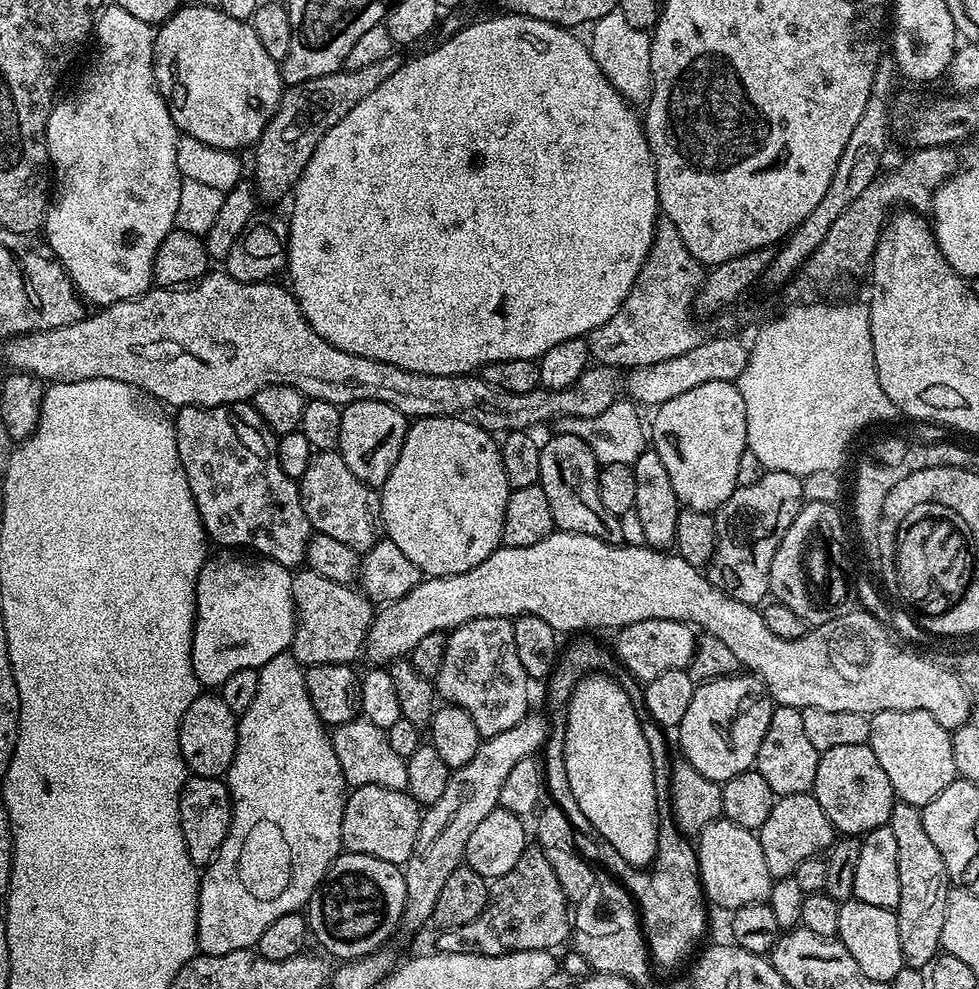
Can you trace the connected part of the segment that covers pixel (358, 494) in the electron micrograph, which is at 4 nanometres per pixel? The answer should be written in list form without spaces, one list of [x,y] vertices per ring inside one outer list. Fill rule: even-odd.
[[[339,451],[316,452],[298,483],[302,510],[306,510],[306,518],[316,532],[330,534],[330,538],[350,546],[357,554],[369,552],[382,539],[379,491],[373,485],[354,478]]]

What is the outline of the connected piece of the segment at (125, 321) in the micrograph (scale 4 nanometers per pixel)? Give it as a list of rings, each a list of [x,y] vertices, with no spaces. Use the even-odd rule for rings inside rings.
[[[216,270],[209,271],[208,275],[203,276],[197,283],[178,288],[153,286],[142,296],[135,296],[132,300],[114,302],[93,312],[96,312],[93,316],[92,313],[85,315],[83,320],[74,322],[70,326],[43,328],[40,332],[26,332],[22,336],[14,336],[3,341],[4,360],[9,364],[7,367],[13,372],[29,372],[30,374],[34,374],[39,380],[45,382],[82,382],[90,378],[110,378],[114,382],[126,382],[130,387],[143,393],[145,397],[153,396],[154,399],[161,400],[164,404],[173,404],[173,409],[176,410],[190,407],[217,408],[219,404],[248,402],[251,401],[252,395],[254,395],[255,392],[262,390],[262,386],[285,384],[286,386],[294,386],[308,400],[325,400],[326,402],[334,402],[341,406],[353,404],[359,400],[386,402],[386,406],[394,406],[394,410],[398,410],[409,418],[419,418],[422,416],[459,416],[461,420],[469,420],[471,424],[476,424],[479,428],[484,428],[487,432],[493,434],[532,430],[535,429],[535,424],[544,424],[547,420],[559,422],[566,416],[592,420],[594,414],[602,414],[602,410],[609,408],[622,392],[621,373],[617,371],[617,369],[609,368],[606,364],[589,366],[578,378],[578,382],[574,382],[570,387],[563,388],[557,392],[552,392],[548,388],[539,387],[535,388],[533,392],[527,392],[526,394],[514,394],[510,390],[502,390],[501,388],[490,386],[478,374],[469,374],[466,376],[422,374],[414,370],[402,370],[398,366],[387,364],[386,362],[362,358],[358,354],[346,354],[346,350],[338,350],[338,346],[330,346],[330,342],[326,342],[326,338],[322,338],[322,334],[318,334],[312,329],[310,322],[306,322],[306,318],[302,314],[302,310],[298,306],[295,296],[292,295],[287,287],[279,288],[276,282],[243,284],[242,282],[238,282],[238,278],[234,278],[226,270],[220,270],[220,272],[216,272]]]

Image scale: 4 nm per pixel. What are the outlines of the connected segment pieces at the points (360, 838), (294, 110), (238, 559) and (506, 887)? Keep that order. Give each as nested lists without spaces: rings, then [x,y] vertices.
[[[362,786],[347,793],[342,814],[340,843],[343,851],[370,854],[382,862],[403,865],[414,850],[420,829],[421,805],[406,790],[386,790],[386,786]]]
[[[387,56],[378,62],[372,62],[370,66],[364,66],[362,70],[341,70],[326,74],[322,78],[310,78],[301,84],[285,87],[275,114],[254,145],[254,187],[261,201],[280,200],[295,189],[318,142],[322,142],[324,135],[334,126],[338,126],[338,122],[342,122],[342,118],[346,118],[346,114],[350,114],[350,110],[354,110],[354,106],[358,106],[362,98],[370,98],[370,93],[378,90],[378,86],[382,86],[382,82],[386,82],[386,78],[390,78],[390,74],[400,68],[402,60],[398,56]]]
[[[221,549],[205,561],[196,579],[196,620],[192,632],[191,664],[205,687],[218,688],[237,670],[259,669],[270,659],[287,651],[296,629],[293,606],[293,571],[268,557]]]
[[[529,846],[510,874],[491,881],[490,899],[482,914],[478,914],[474,922],[466,922],[466,926],[441,931],[434,948],[438,952],[479,956],[498,956],[539,948],[556,950],[563,940],[571,937],[573,927],[570,901],[559,885],[546,854],[537,846]]]

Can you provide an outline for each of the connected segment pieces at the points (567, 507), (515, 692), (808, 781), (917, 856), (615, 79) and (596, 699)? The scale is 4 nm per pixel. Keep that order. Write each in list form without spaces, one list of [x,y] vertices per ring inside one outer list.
[[[557,431],[548,441],[540,444],[540,488],[546,490],[546,499],[550,502],[550,514],[554,518],[556,528],[561,532],[574,534],[590,534],[590,538],[598,538],[611,544],[625,543],[624,528],[621,517],[610,514],[606,510],[601,496],[598,494],[598,474],[600,465],[590,445],[574,434]]]
[[[478,618],[474,622],[466,622],[462,626],[451,629],[447,633],[447,637],[446,658],[442,658],[442,668],[438,670],[434,681],[437,697],[444,704],[453,704],[462,710],[466,710],[466,714],[470,714],[470,718],[474,718],[474,726],[478,726],[481,737],[487,738],[494,734],[502,734],[502,730],[510,730],[510,726],[518,726],[518,722],[522,722],[522,718],[529,715],[530,712],[530,708],[528,708],[528,687],[530,687],[530,681],[526,670],[522,670],[522,662],[518,662],[518,646],[514,646],[512,620],[509,618]]]
[[[776,706],[772,709],[770,726],[766,726],[766,734],[762,737],[762,746],[758,746],[754,771],[766,778],[770,790],[778,798],[811,792],[814,774],[818,774],[820,754],[821,752],[810,743],[806,729],[802,726],[801,709]]]
[[[893,804],[886,827],[894,830],[898,845],[898,882],[902,886],[902,898],[894,911],[898,918],[898,934],[902,938],[904,963],[909,969],[924,970],[941,951],[942,922],[946,922],[946,902],[950,891],[946,862],[942,862],[942,854],[938,854],[934,842],[930,842],[926,835],[922,811],[917,805]]]
[[[619,12],[602,14],[591,25],[592,37],[587,37],[588,49],[592,52],[594,62],[606,74],[606,78],[623,94],[624,99],[633,106],[647,105],[652,96],[652,75],[650,74],[650,46],[652,37],[647,32],[630,26],[630,22]]]
[[[588,675],[575,683],[566,700],[568,708],[564,721],[564,761],[570,794],[574,794],[574,802],[578,802],[578,810],[586,824],[596,824],[624,856],[636,863],[644,863],[652,855],[655,840],[655,804],[648,750],[636,725],[637,716],[628,693],[628,689],[617,684],[609,675]]]

